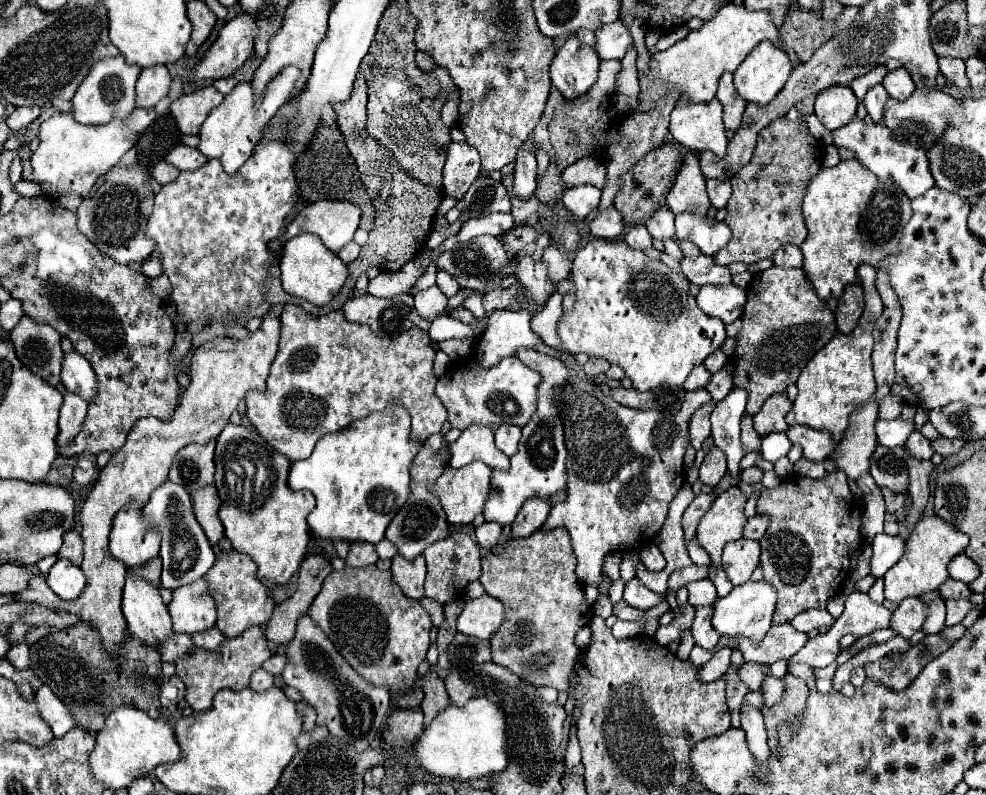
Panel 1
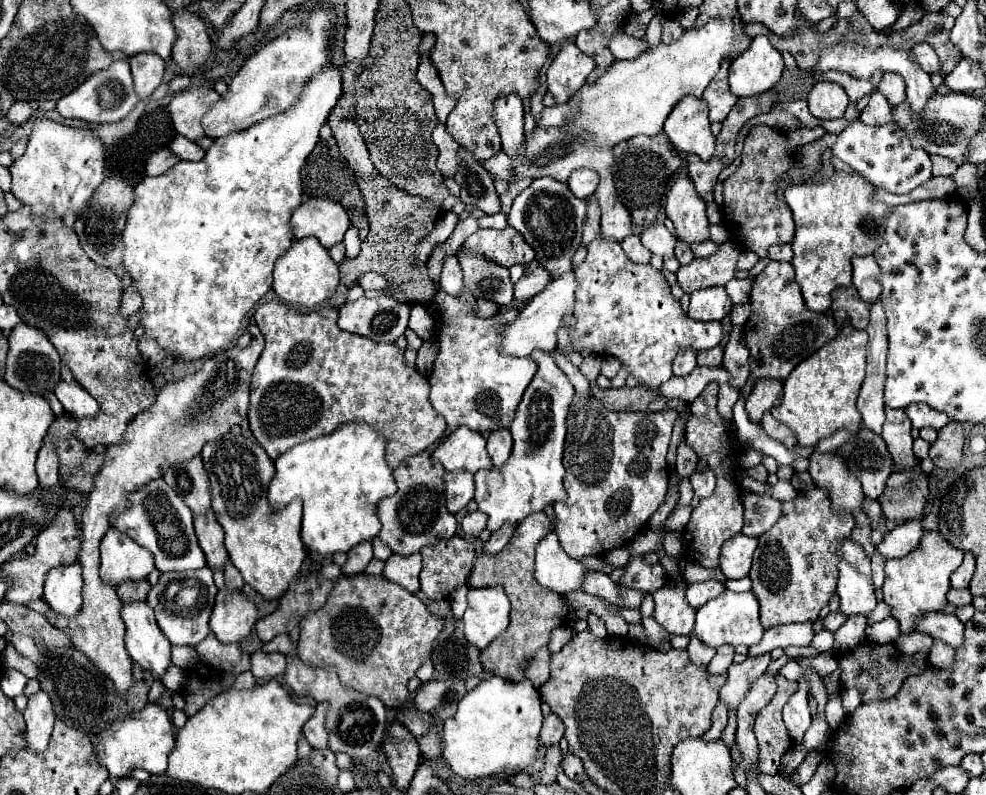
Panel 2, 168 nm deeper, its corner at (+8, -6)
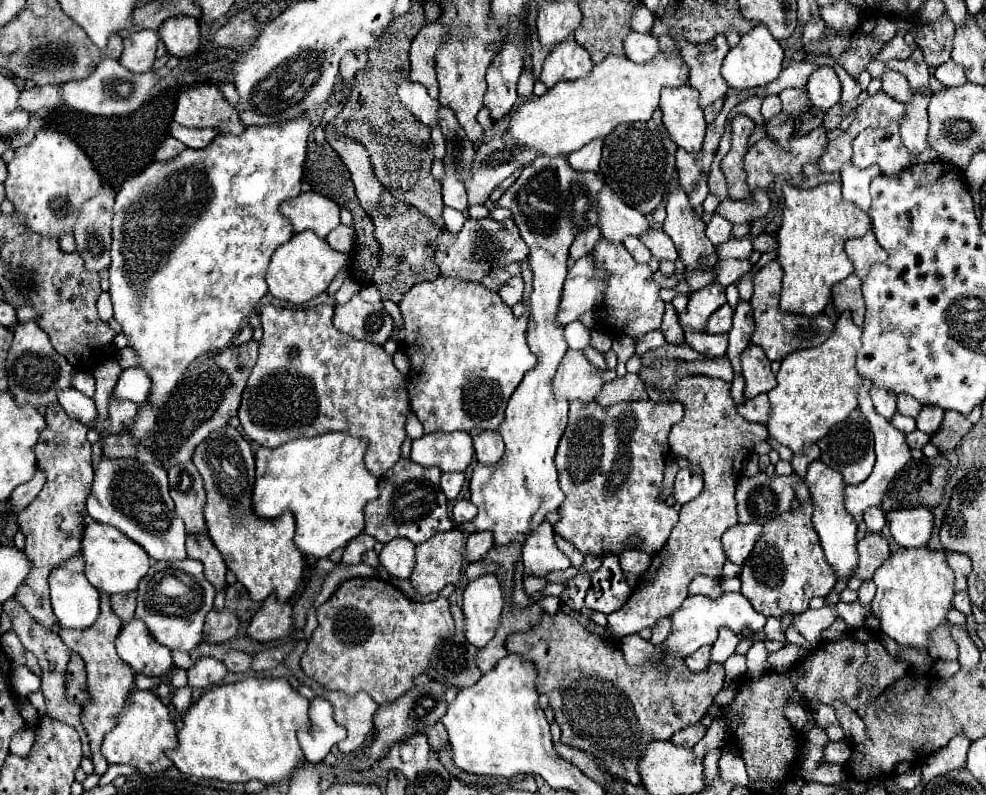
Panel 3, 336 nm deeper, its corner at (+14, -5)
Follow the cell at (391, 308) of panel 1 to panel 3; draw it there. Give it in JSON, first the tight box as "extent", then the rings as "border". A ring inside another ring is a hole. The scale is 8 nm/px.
{"extent":[333,295,393,345],"border":[[[355,295],[349,303],[335,307],[333,325],[355,339],[363,339],[375,345],[383,345],[393,331],[393,317],[381,303],[367,303]]]}

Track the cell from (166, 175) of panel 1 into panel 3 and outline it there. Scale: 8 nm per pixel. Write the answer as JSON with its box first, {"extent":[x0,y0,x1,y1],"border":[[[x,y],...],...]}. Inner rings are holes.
{"extent":[155,137,185,161],"border":[[[167,137],[167,139],[161,143],[161,147],[157,149],[155,157],[157,157],[157,161],[173,159],[173,157],[179,155],[183,149],[185,149],[185,145],[181,145],[181,141],[177,141],[175,137]]]}

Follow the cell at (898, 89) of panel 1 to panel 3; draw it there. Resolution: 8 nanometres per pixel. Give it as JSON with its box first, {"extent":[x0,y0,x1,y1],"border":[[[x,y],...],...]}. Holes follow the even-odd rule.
{"extent":[881,71,913,103],"border":[[[885,71],[883,77],[881,77],[881,81],[883,81],[883,91],[889,97],[893,97],[897,101],[905,101],[905,103],[911,101],[913,93],[909,89],[909,81],[901,73],[897,73],[897,71]]]}

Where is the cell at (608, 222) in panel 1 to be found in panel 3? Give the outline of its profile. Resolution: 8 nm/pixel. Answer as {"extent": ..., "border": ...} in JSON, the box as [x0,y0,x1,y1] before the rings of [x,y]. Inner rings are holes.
{"extent":[599,189,651,241],"border":[[[611,189],[609,195],[599,195],[599,229],[609,241],[623,241],[627,235],[641,237],[651,229],[647,217],[625,205]]]}

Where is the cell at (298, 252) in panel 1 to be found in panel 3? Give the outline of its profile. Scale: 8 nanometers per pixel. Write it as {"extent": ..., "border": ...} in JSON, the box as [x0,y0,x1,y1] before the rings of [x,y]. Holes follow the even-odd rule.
{"extent":[267,231,349,305],"border":[[[313,231],[295,233],[285,245],[277,247],[271,257],[271,263],[267,269],[269,293],[273,297],[277,297],[281,301],[289,301],[293,305],[307,303],[315,295],[323,293],[327,289],[327,285],[331,283],[331,279],[341,269],[345,269],[347,263],[349,263],[349,255],[331,249],[329,243],[321,237],[317,237]]]}

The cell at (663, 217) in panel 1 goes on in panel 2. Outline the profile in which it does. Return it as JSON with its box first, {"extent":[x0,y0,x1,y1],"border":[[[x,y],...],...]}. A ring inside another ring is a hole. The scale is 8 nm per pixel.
{"extent":[641,224,677,256],"border":[[[651,224],[641,230],[641,242],[657,256],[671,256],[677,238],[663,224]]]}

